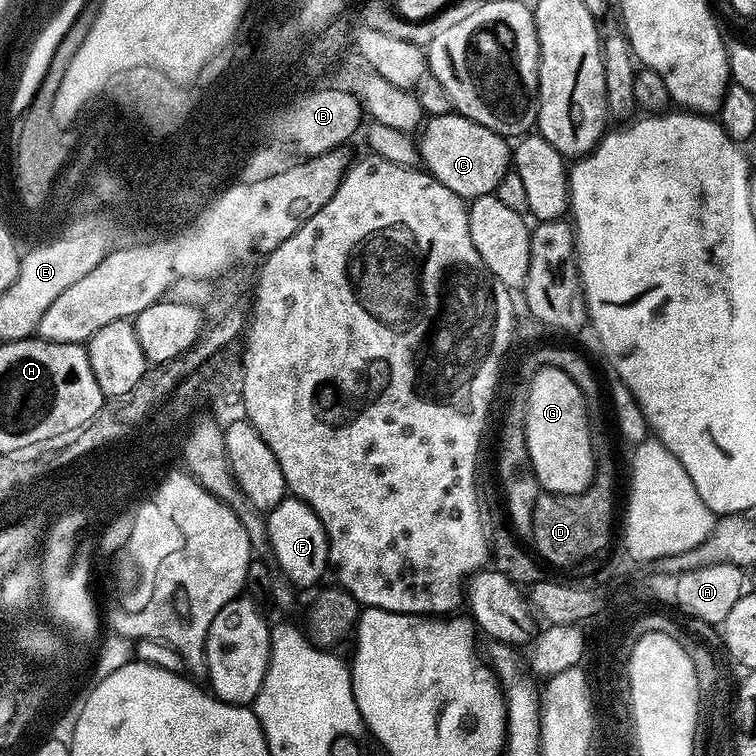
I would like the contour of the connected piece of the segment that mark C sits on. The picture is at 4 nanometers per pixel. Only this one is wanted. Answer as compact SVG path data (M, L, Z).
M453 110L441 116L428 116L418 132L420 164L446 190L454 190L466 202L495 193L498 182L510 171L513 145L494 130Z

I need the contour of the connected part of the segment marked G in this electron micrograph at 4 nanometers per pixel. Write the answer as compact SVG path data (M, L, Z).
M557 368L538 370L530 382L525 432L530 462L545 493L577 496L591 488L596 479L595 456L591 449L593 429L588 422L582 391L574 386L572 379Z

